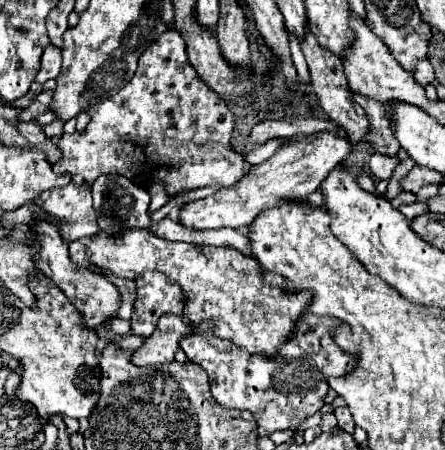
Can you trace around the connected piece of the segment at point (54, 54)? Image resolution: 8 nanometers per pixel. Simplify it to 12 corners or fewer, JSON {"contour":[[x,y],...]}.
{"contour":[[50,44],[42,54],[36,82],[56,78],[62,68],[62,52]]}

